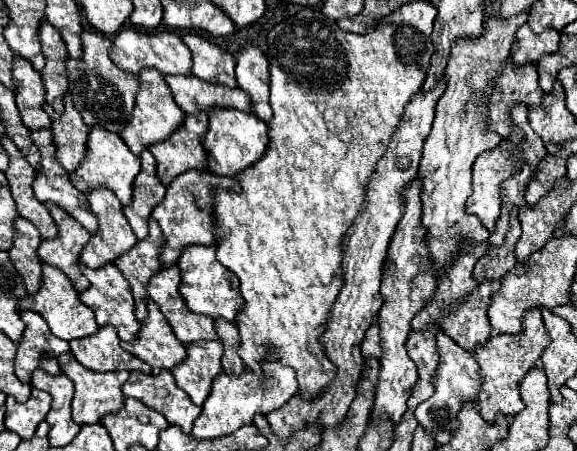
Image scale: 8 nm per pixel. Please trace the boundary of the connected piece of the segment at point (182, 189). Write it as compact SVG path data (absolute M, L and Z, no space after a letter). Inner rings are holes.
M210 169L206 171L186 171L182 175L178 175L178 179L174 179L174 183L170 183L170 187L166 187L166 195L164 201L160 205L154 207L152 215L154 219L160 223L162 233L166 243L162 245L164 249L160 251L160 259L162 265L170 267L178 263L180 251L186 245L216 245L214 239L214 221L210 219L210 207L212 207L212 187L222 187L224 183L220 183L220 177L214 175Z

